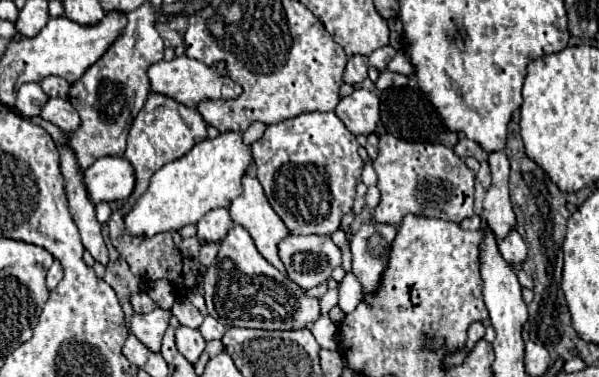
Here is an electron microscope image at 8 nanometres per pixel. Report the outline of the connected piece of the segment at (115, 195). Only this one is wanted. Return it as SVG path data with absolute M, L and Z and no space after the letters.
M104 156L84 170L84 184L94 204L126 200L136 186L136 174L126 158Z

